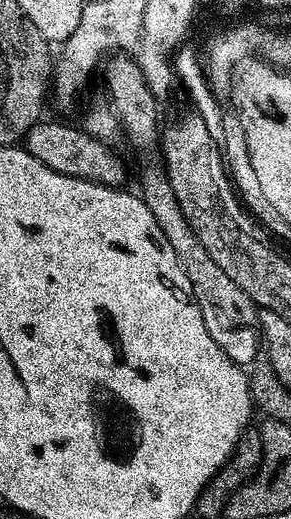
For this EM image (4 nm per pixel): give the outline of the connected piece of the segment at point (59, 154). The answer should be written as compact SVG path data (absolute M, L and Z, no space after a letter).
M33 122L27 134L22 138L23 149L34 156L34 160L42 160L46 168L71 178L81 178L87 182L97 182L99 186L120 188L125 185L124 177L128 170L124 162L111 150L109 143L102 138L87 134L79 125L67 126L64 122Z

